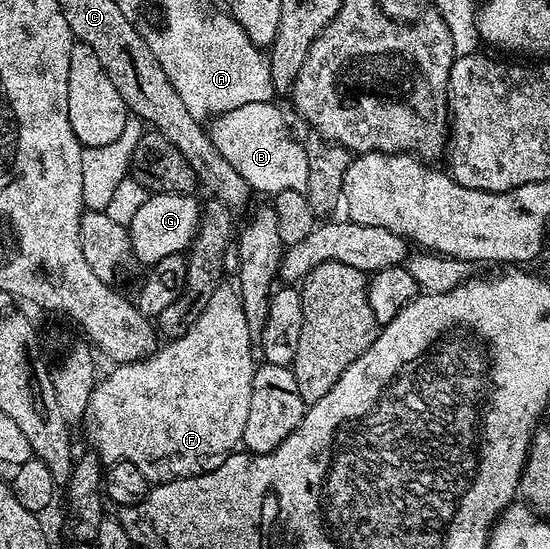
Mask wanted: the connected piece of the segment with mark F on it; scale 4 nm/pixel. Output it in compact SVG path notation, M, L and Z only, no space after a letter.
M227 282L220 283L219 288L213 290L213 298L209 298L205 310L200 312L199 317L195 319L194 330L184 331L172 340L175 340L172 344L167 344L164 348L162 345L145 360L112 367L110 369L112 372L104 380L102 377L96 383L93 394L89 398L89 406L85 417L87 436L91 439L92 446L95 447L96 453L94 452L94 455L108 465L117 462L133 462L133 466L137 466L137 470L141 470L141 474L145 474L148 482L180 480L186 476L199 476L203 472L217 470L217 466L221 466L221 462L225 462L225 458L229 458L231 453L242 445L245 422L249 422L249 398L253 394L253 374L257 367L257 356L255 360L254 354L251 353L253 337L249 330L249 322L245 322L245 306L243 305L243 299L239 297L238 287L231 285L230 288Z

